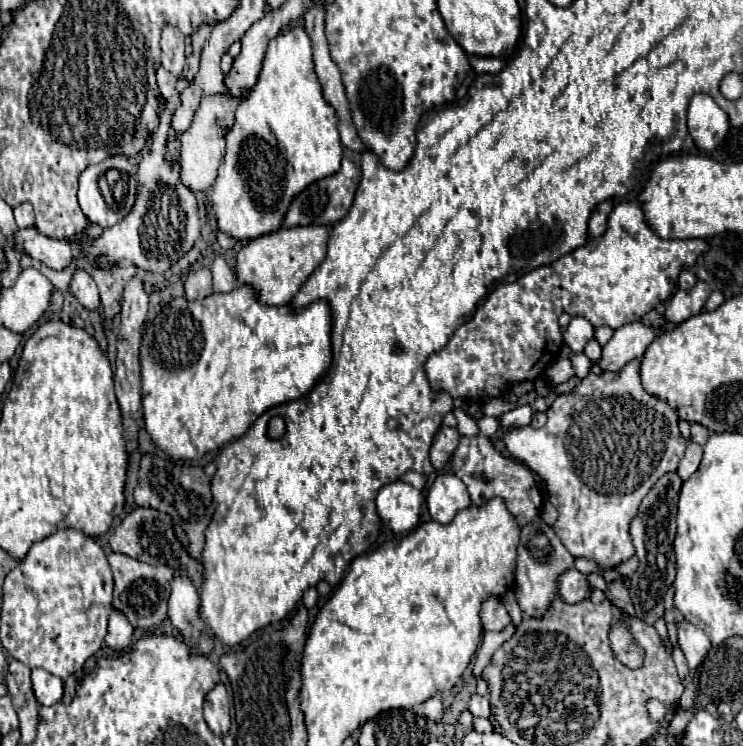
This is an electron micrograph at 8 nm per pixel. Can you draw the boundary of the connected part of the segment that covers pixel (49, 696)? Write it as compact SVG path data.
M35 668L31 674L33 692L43 706L53 706L63 696L63 682L53 674L47 674L43 668Z

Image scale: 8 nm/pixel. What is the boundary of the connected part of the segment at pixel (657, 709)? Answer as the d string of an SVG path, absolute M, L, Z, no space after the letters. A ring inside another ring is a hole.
M651 698L651 700L647 700L647 714L649 714L649 720L651 722L657 722L657 724L665 726L665 720L667 720L669 710L667 710L665 704L661 704L659 700Z

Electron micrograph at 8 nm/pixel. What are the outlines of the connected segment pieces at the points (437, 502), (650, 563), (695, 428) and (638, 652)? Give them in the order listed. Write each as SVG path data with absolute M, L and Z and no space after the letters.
M447 472L435 478L427 492L427 508L435 522L449 524L459 510L471 506L471 498L459 478Z
M665 474L651 494L641 502L637 516L631 522L631 538L639 558L639 568L631 578L631 600L637 612L637 618L653 624L659 616L663 616L663 596L675 578L675 554L673 554L673 538L675 538L675 514L677 514L677 496L681 490L681 478L677 474Z
M697 422L691 424L691 438L689 440L697 442L697 444L705 444L707 436L709 436L709 430L703 424L697 424Z
M617 620L609 628L609 646L613 650L613 656L627 668L635 670L643 666L645 652L643 648L635 642L629 626L623 620Z

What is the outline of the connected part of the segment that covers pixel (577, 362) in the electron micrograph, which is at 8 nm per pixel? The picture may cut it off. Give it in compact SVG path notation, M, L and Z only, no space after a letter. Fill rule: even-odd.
M563 346L563 348L561 348L561 356L569 358L569 360L573 362L575 376L577 376L579 380L583 380L583 378L589 374L589 370L591 370L591 362L589 362L589 358L587 358L585 354L571 354L571 350L567 350L567 346Z

